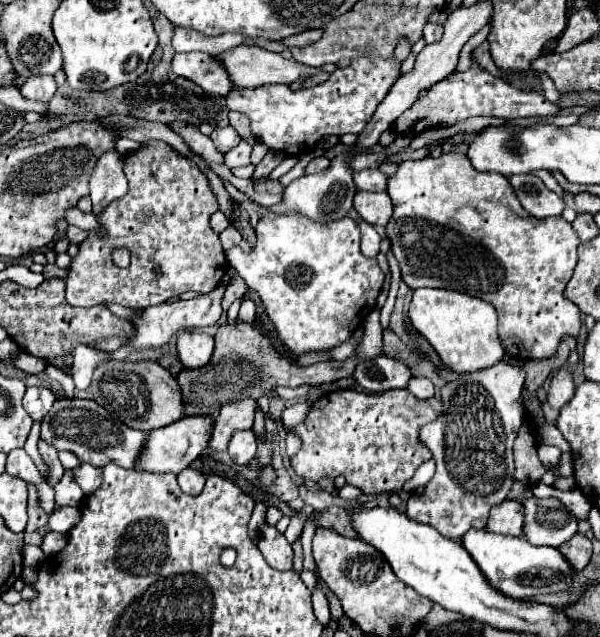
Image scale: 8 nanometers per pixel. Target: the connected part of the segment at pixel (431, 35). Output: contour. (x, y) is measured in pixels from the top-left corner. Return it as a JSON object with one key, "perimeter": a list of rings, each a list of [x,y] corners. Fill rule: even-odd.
{"perimeter":[[[431,22],[425,26],[425,44],[433,44],[441,40],[441,36],[443,36],[443,26],[431,24]]]}

